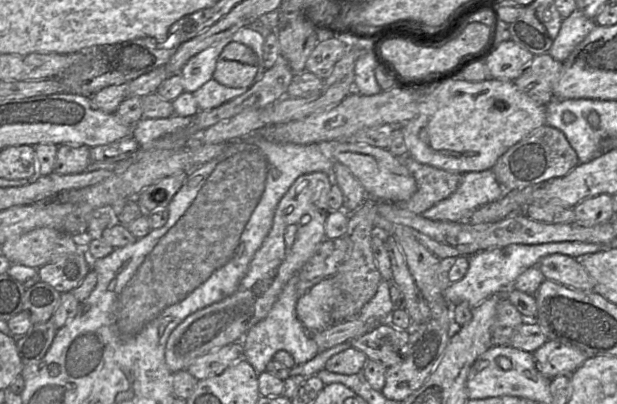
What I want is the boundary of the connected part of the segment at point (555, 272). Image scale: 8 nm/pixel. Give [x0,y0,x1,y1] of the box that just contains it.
[537,254,595,291]

